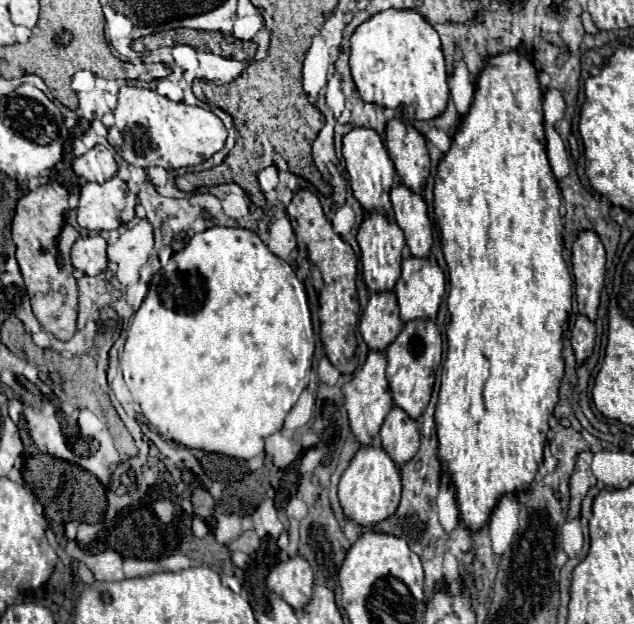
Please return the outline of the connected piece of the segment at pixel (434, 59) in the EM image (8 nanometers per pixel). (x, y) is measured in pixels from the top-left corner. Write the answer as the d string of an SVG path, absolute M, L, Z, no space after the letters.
M388 8L362 22L350 40L350 68L364 102L402 108L408 120L430 120L446 108L450 90L440 36L416 10Z

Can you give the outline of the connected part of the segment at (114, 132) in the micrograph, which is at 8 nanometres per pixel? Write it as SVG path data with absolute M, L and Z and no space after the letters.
M136 86L120 88L114 118L114 126L108 130L110 146L126 162L140 168L162 166L166 170L178 170L194 166L216 154L226 140L226 128L222 120L210 110L188 106L184 102L172 102L154 90Z

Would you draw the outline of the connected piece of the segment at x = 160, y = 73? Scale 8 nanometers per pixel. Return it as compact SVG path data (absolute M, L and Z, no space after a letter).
M148 63L147 66L148 71L148 82L153 81L155 79L160 79L171 74L171 69L162 63Z

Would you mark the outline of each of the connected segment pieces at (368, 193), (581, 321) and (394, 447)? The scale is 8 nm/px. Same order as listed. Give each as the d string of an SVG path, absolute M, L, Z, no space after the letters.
M354 128L342 140L342 156L344 156L344 162L346 162L346 170L348 170L350 184L352 184L356 200L368 212L376 210L376 212L390 216L392 214L390 188L394 186L396 170L394 170L394 164L388 156L388 150L382 142L382 136L378 132L372 132L372 128Z
M578 316L574 330L572 330L572 348L574 348L574 356L578 366L590 358L592 350L594 350L594 322L590 322L586 316Z
M392 408L386 416L382 430L382 448L388 452L388 456L396 462L408 462L420 446L420 432L418 422L412 420L402 408Z

